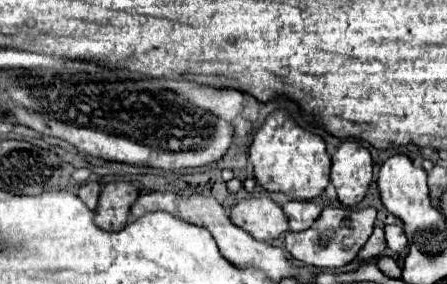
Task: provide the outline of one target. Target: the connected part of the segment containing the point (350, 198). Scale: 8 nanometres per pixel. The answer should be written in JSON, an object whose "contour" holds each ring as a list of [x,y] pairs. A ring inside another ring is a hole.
{"contour":[[[345,141],[333,153],[331,183],[343,205],[351,207],[363,201],[373,179],[371,153],[359,141]]]}

